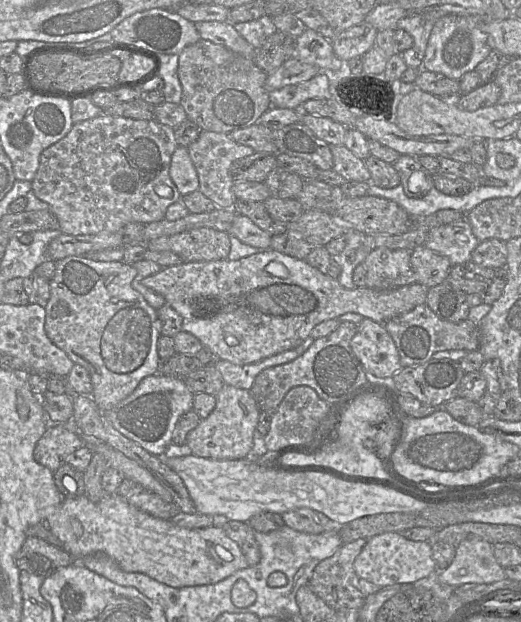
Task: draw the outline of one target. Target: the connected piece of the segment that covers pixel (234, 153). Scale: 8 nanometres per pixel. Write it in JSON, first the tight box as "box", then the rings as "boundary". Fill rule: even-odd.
{"box":[187,131,254,209],"boundary":[[[202,131],[199,138],[190,144],[187,150],[197,173],[198,191],[209,198],[217,208],[231,209],[236,197],[233,193],[230,167],[235,161],[253,154],[254,150],[236,143],[229,134],[211,131]]]}

